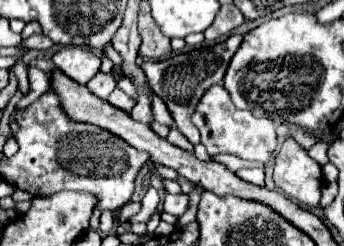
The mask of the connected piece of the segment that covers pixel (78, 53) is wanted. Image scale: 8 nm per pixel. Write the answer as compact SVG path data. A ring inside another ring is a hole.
M80 46L58 50L52 62L56 64L56 68L60 68L68 78L76 80L78 84L86 84L100 72L100 58L96 56L96 52Z

